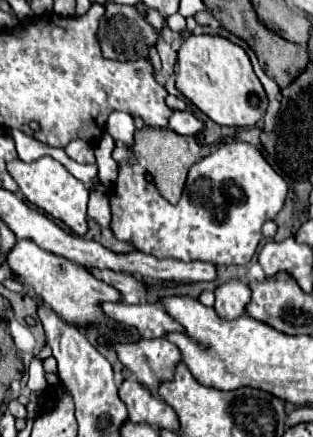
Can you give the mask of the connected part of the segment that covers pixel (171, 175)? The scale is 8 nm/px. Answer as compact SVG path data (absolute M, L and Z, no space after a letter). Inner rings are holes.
M143 127L135 133L135 147L133 153L141 159L143 167L153 175L153 183L159 189L159 193L169 201L169 203L177 203L187 179L187 171L193 163L197 163L199 159L207 157L215 147L209 145L197 145L195 137L185 137L185 135L177 135L171 129L153 129L153 127Z

